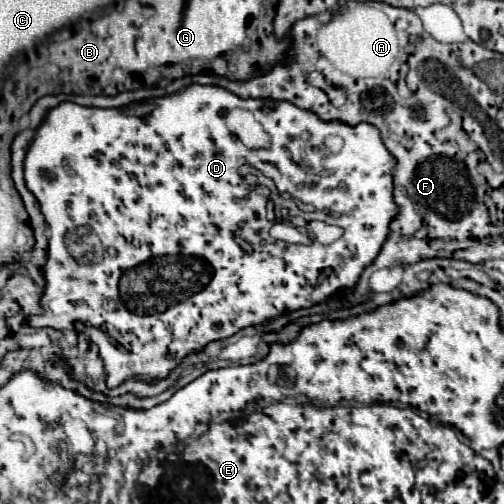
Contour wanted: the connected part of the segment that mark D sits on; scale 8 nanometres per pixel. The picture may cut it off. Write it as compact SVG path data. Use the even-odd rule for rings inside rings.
M190 84L184 90L174 92L170 96L154 98L152 114L142 116L142 118L130 116L122 108L90 108L90 106L74 104L74 102L60 102L56 108L50 108L48 114L44 116L42 124L38 126L38 130L34 134L34 140L28 146L26 160L24 160L26 188L36 196L36 200L40 204L40 212L44 214L44 220L48 224L48 234L50 234L50 238L48 238L48 260L44 264L46 286L44 286L44 294L40 298L40 306L44 312L38 316L28 316L26 324L32 328L50 326L54 330L78 330L78 332L82 332L90 344L98 346L98 356L102 358L102 364L106 370L106 386L108 388L118 388L122 382L126 382L130 378L146 380L146 382L158 382L162 378L168 378L170 372L188 354L204 350L212 340L230 338L236 332L240 332L242 328L262 326L262 324L268 324L270 320L282 316L284 312L310 308L310 304L322 304L336 294L350 292L358 284L364 268L370 266L376 260L376 256L382 252L382 246L390 236L390 222L398 216L398 204L394 202L394 166L396 166L396 158L384 146L380 132L374 124L360 122L356 126L350 126L350 124L340 122L340 120L322 120L316 112L302 110L292 102L276 102L270 98L244 98L242 100L240 96L228 92L226 88L220 88L220 86ZM234 108L254 112L258 116L258 122L272 136L272 148L268 152L260 154L260 163L246 161L252 148L244 146L240 142L240 138L236 134L232 134L226 126L226 114ZM334 138L342 140L340 148L330 148L328 142ZM244 164L250 164L254 169L262 172L264 176L274 180L278 190L296 196L300 202L312 204L318 210L330 210L326 216L320 216L318 220L342 226L344 228L342 238L328 244L328 246L320 244L320 242L314 242L310 246L294 246L294 244L286 244L282 240L274 240L270 236L270 232L248 234L248 219L251 217L264 218L266 222L260 226L260 230L270 230L270 222L266 218L266 200L268 200L270 192L264 192L264 190L260 190L260 186L258 188L254 186L254 178L256 178L254 174L242 174ZM104 300L112 300L116 304L116 310L108 312L104 308Z

